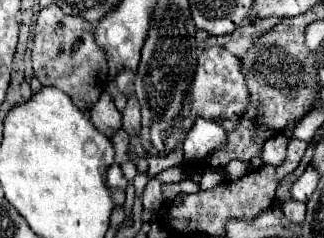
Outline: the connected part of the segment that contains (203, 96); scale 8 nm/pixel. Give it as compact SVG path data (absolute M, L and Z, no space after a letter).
M221 46L207 48L199 56L199 66L197 66L197 72L195 72L195 80L191 84L191 90L189 90L185 102L183 102L183 110L181 110L183 124L179 128L171 128L173 134L165 142L165 148L173 150L177 146L177 142L181 140L183 130L189 130L193 126L193 122L195 122L197 116L207 118L207 120L215 120L215 118L239 120L239 116L247 108L247 102L249 102L249 90L247 90L247 84L245 84L243 74L241 74L239 58L233 56L231 52L227 52Z

